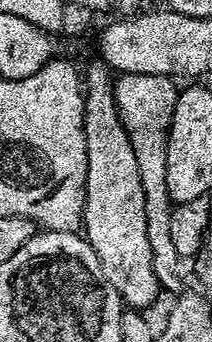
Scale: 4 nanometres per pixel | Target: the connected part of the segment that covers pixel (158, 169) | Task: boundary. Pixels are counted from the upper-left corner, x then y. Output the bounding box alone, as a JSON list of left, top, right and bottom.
[113,74,183,291]

